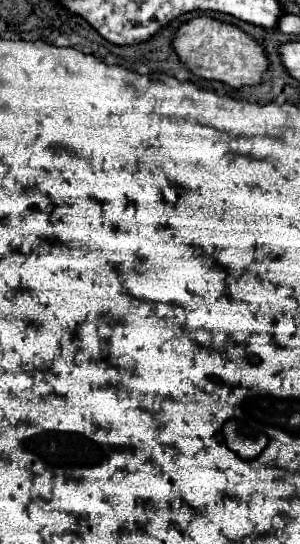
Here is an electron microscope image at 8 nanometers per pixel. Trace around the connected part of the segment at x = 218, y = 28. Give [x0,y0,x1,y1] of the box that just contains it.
[172,16,268,88]

